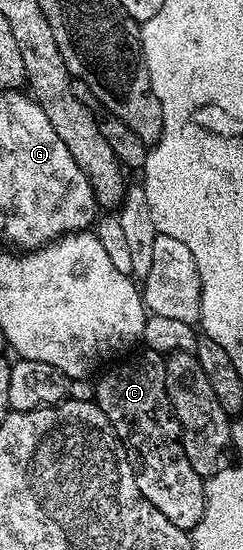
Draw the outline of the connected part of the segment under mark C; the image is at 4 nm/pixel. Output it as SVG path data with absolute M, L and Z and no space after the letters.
M143 349L141 353L131 362L111 365L111 370L102 379L97 379L94 401L104 416L108 416L119 438L125 441L142 495L157 510L164 512L176 528L190 532L204 516L204 479L195 472L192 464L188 464L188 456L184 456L182 429L166 391L165 357L154 350Z

